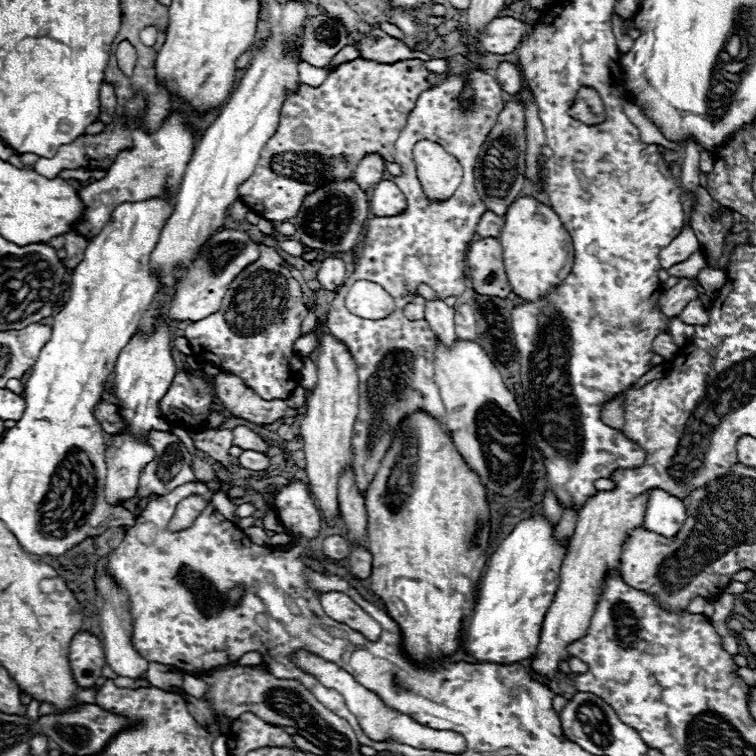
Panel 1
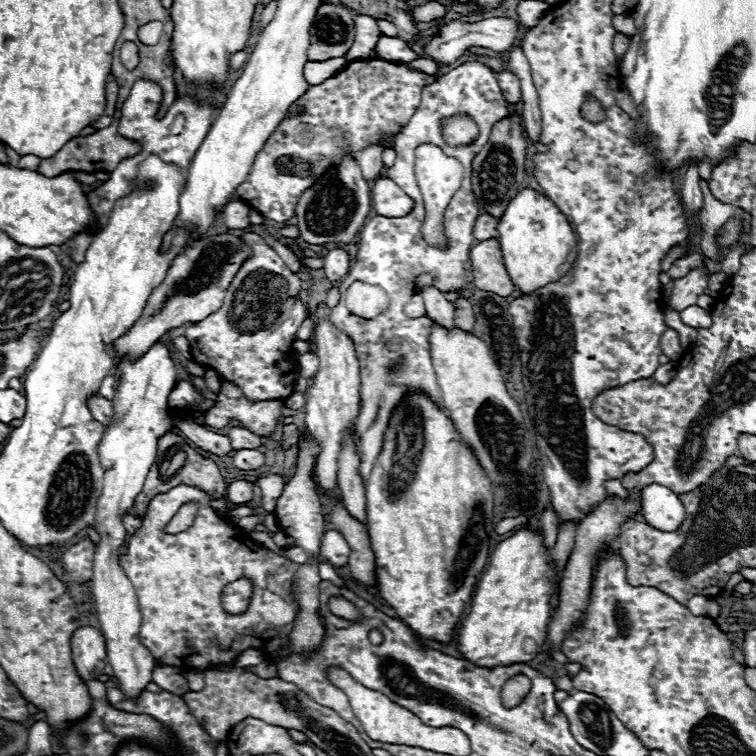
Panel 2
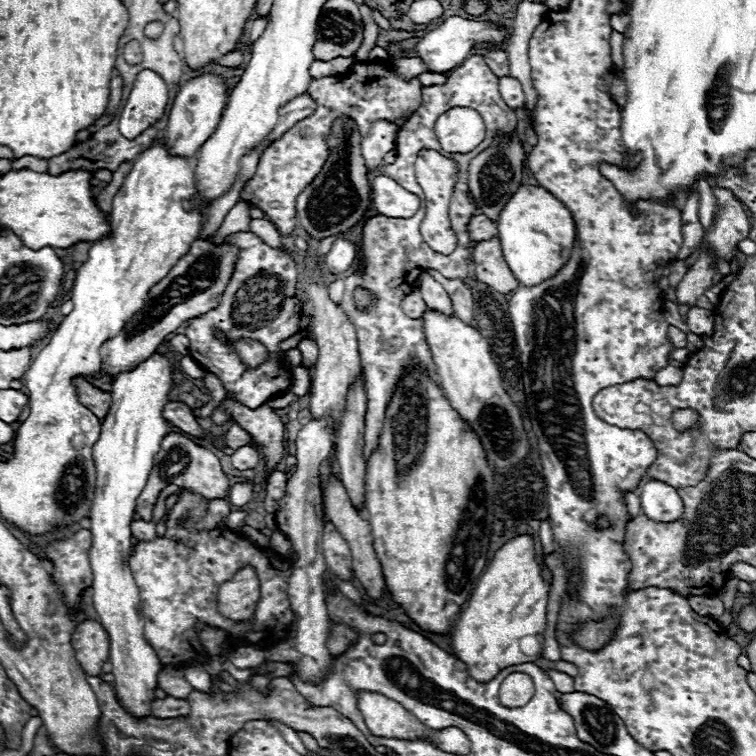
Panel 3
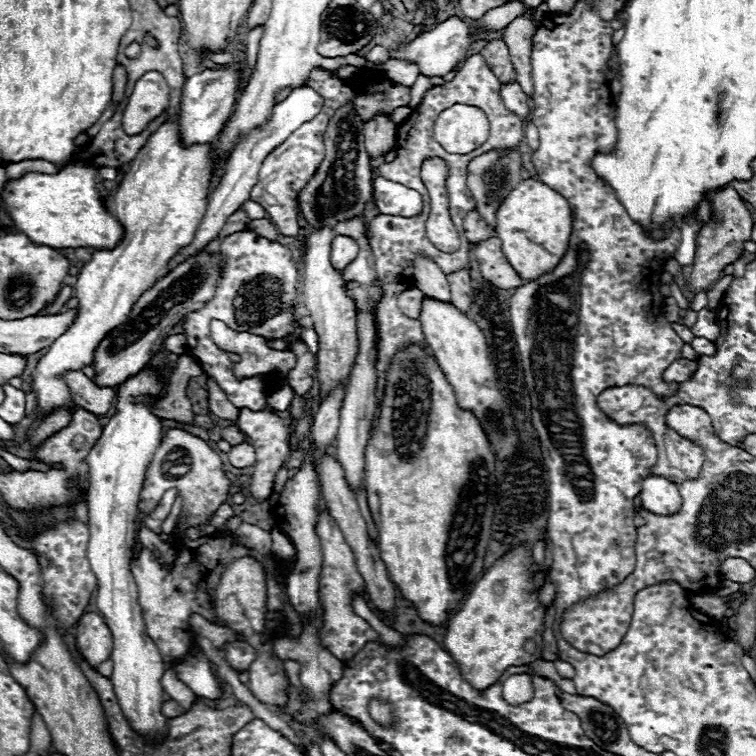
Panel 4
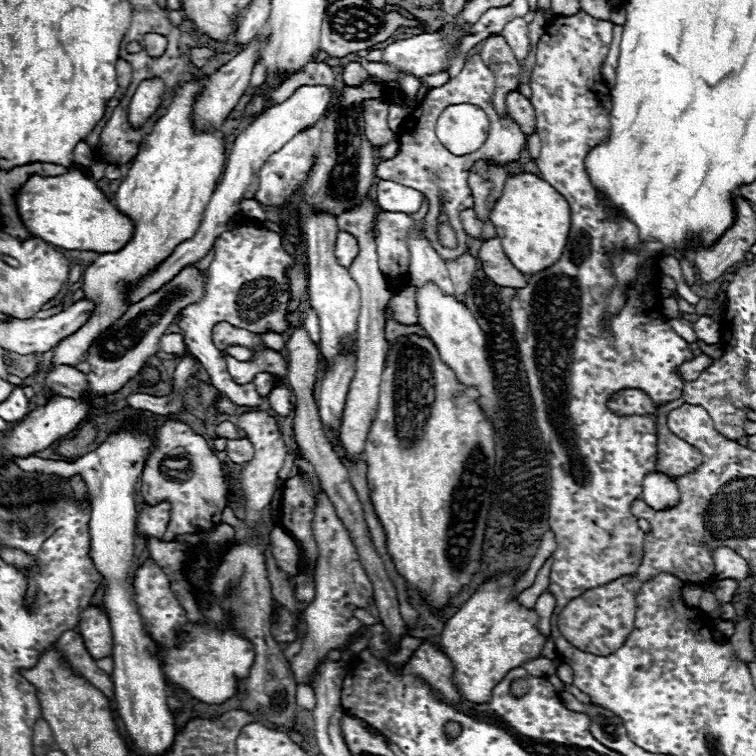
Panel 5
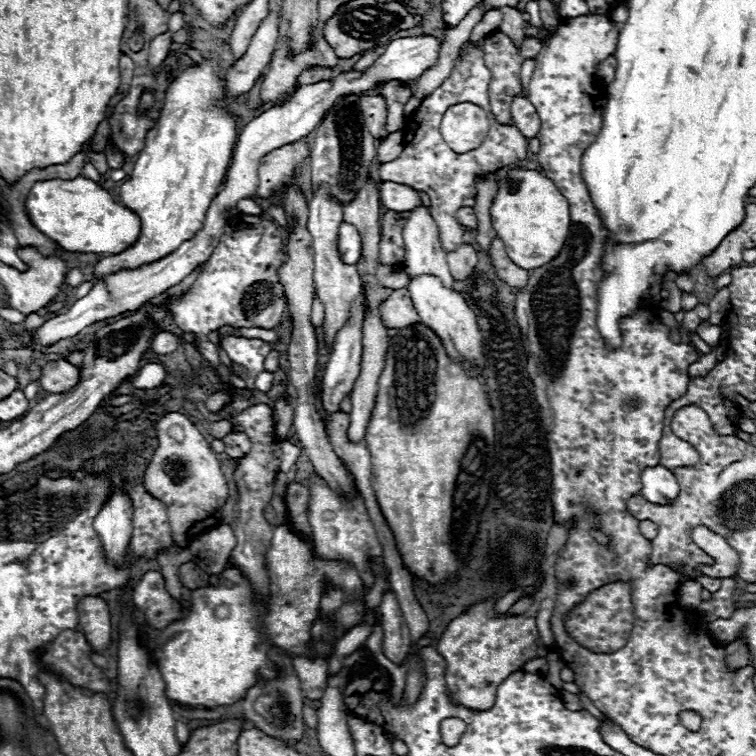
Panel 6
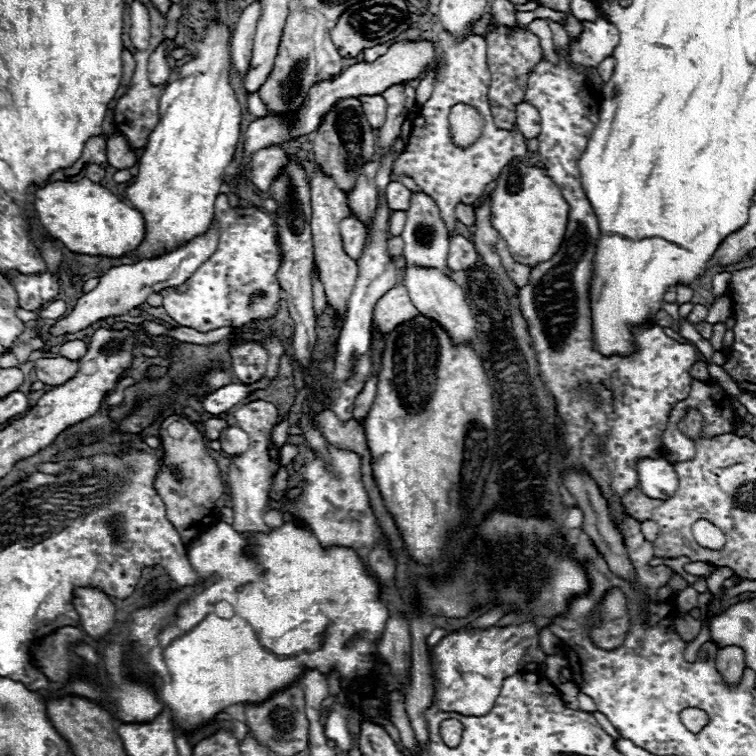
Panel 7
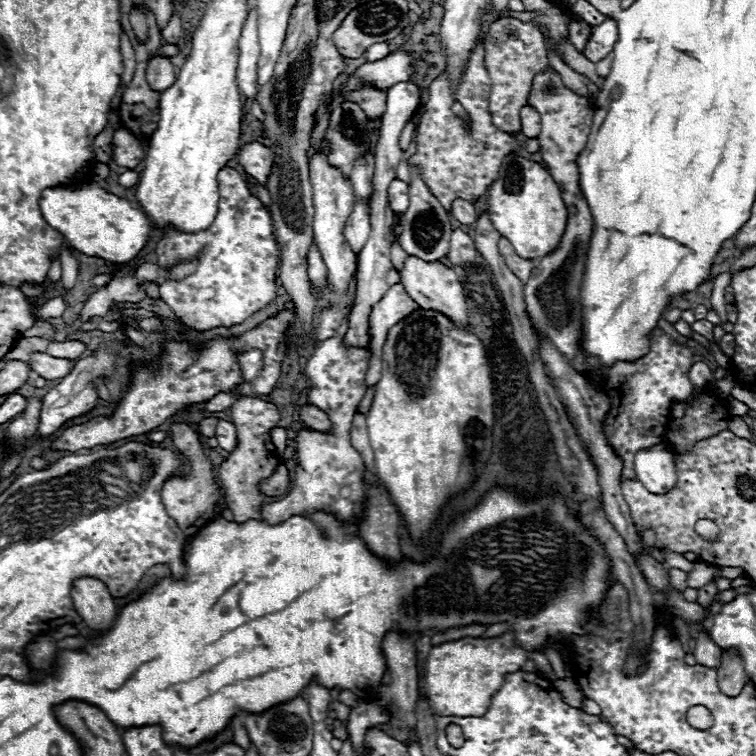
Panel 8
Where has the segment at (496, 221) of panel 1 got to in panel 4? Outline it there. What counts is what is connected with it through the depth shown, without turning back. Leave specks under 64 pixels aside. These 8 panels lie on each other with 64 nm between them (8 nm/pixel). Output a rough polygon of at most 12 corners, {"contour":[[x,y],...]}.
{"contour":[[476,210],[464,216],[464,236],[482,242],[496,232]]}

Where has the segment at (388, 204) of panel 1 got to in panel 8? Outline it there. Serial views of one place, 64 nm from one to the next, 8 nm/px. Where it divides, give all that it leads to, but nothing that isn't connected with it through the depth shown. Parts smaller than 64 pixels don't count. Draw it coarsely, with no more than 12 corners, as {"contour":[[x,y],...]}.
{"contour":[[392,180],[390,206],[400,214],[408,208],[408,184]]}

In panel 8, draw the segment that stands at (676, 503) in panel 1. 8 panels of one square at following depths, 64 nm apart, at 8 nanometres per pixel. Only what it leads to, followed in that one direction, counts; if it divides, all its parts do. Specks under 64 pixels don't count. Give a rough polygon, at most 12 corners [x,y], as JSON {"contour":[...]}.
{"contour":[[666,442],[640,450],[636,480],[652,494],[676,486],[674,452]]}

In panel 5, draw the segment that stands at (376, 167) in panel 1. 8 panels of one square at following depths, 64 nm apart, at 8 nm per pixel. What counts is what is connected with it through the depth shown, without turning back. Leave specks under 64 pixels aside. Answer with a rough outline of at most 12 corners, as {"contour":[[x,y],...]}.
{"contour":[[364,100],[364,132],[372,146],[384,146],[388,128],[388,104]]}

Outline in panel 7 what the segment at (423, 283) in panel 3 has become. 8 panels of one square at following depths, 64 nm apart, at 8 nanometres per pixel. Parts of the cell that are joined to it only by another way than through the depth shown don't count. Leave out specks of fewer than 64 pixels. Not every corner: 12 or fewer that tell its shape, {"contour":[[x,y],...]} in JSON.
{"contour":[[412,192],[406,264],[450,274],[448,228],[436,202]]}

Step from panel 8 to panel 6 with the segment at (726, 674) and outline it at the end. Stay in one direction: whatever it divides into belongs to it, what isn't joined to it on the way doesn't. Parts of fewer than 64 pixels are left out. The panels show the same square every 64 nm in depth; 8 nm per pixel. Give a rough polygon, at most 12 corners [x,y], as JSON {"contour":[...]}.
{"contour":[[744,642],[726,646],[726,666],[738,670],[750,664]]}

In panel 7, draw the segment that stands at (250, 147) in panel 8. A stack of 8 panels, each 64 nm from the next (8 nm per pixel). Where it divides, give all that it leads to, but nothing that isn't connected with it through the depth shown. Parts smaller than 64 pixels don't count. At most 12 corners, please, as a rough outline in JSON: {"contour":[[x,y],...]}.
{"contour":[[272,146],[250,156],[248,176],[260,192],[286,164],[284,150]]}

